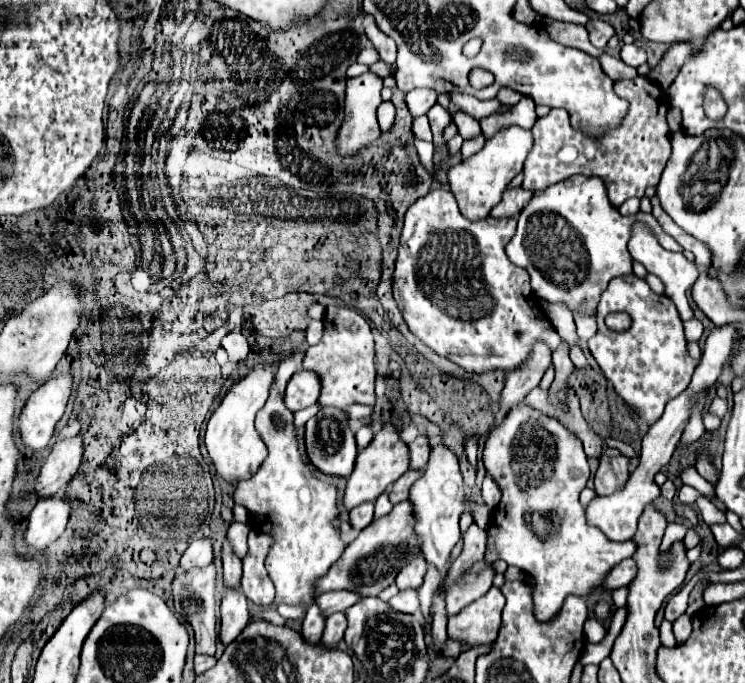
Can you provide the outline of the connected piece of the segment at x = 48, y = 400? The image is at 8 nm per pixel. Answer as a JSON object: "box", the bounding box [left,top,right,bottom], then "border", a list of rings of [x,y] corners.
{"box":[19,372,73,450],"border":[[[65,372],[49,378],[27,400],[19,416],[21,440],[31,450],[43,450],[49,446],[55,424],[61,420],[71,396],[73,374]]]}

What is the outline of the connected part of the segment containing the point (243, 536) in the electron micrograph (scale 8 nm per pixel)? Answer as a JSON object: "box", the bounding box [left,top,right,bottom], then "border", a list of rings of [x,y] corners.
{"box":[227,522,251,558],"border":[[[233,522],[229,526],[229,532],[227,532],[227,538],[233,546],[233,552],[243,558],[247,554],[247,536],[249,536],[249,530],[251,526],[249,524],[241,524],[241,522]]]}

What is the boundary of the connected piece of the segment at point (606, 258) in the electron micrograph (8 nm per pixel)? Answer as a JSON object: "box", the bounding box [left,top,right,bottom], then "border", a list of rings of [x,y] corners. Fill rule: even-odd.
{"box":[505,174,683,316],"border":[[[577,174],[531,198],[517,220],[517,234],[505,250],[517,266],[523,266],[531,274],[531,288],[539,298],[561,302],[573,314],[593,316],[609,280],[633,274],[627,242],[635,220],[651,224],[653,233],[666,250],[683,252],[683,248],[663,231],[653,214],[619,214],[619,210],[611,206],[605,184],[599,178]]]}

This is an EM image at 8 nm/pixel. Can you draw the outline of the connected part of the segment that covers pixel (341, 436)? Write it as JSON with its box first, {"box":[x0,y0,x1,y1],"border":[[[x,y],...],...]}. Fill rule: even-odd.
{"box":[305,408,359,478],"border":[[[321,408],[305,426],[305,448],[307,448],[309,462],[315,468],[319,468],[325,474],[349,478],[359,450],[355,444],[355,432],[349,426],[347,412],[333,412],[331,408]]]}

